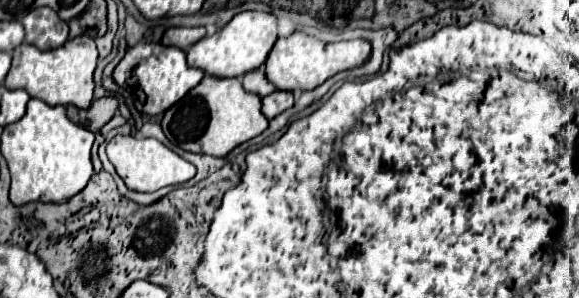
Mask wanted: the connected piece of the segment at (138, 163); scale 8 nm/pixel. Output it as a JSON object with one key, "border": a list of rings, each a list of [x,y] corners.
{"border":[[[115,135],[107,145],[107,157],[113,163],[119,177],[125,181],[125,185],[133,191],[141,193],[153,193],[167,185],[179,185],[195,177],[197,169],[177,153],[173,153],[169,147],[165,147],[157,139],[143,139],[135,135]]]}

